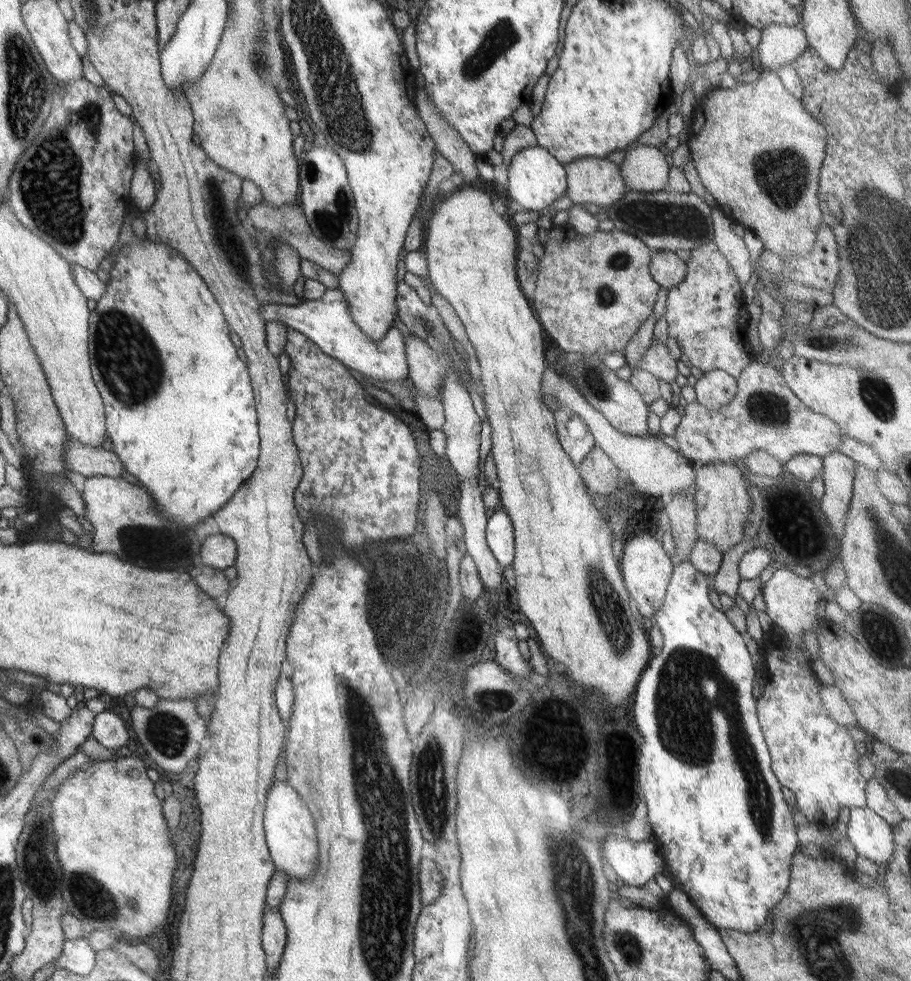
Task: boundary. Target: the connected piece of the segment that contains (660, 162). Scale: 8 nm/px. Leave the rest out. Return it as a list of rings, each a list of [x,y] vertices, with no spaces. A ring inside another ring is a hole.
[[[638,144],[628,148],[620,173],[628,190],[660,192],[666,190],[670,166],[659,147]]]

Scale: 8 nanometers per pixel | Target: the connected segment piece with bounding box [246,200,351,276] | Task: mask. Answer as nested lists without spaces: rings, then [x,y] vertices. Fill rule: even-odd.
[[[263,200],[261,203],[248,208],[246,214],[247,223],[252,229],[264,230],[264,232],[272,234],[275,239],[287,242],[299,254],[300,258],[318,263],[318,266],[321,266],[324,270],[334,275],[340,275],[351,263],[351,254],[349,251],[336,250],[317,240],[310,230],[300,203],[286,203],[279,207],[274,207]]]

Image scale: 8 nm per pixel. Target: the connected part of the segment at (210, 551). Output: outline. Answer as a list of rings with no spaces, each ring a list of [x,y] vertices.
[[[222,533],[206,537],[202,543],[202,564],[224,571],[235,566],[237,546],[234,540]]]

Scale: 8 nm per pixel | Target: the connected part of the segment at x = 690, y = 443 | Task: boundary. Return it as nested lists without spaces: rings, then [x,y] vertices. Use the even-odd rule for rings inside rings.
[[[758,360],[750,362],[750,365],[742,371],[737,381],[736,396],[726,407],[718,411],[708,411],[696,401],[685,408],[686,414],[672,436],[678,444],[678,454],[687,458],[696,467],[718,462],[740,465],[746,456],[755,451],[764,451],[781,463],[787,463],[793,456],[800,454],[819,456],[823,459],[828,454],[838,451],[842,436],[846,436],[833,420],[813,412],[796,398],[784,381],[782,371],[772,366],[764,366]]]

